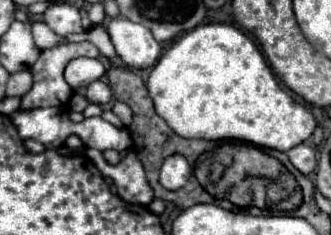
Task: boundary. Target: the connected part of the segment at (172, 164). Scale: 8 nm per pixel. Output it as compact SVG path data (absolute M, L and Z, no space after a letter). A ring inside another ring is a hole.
M173 154L165 158L161 166L161 186L167 190L179 190L189 180L189 174L191 174L189 162L181 154Z

